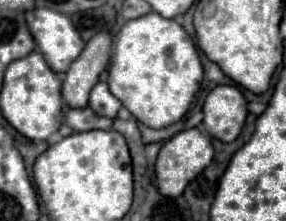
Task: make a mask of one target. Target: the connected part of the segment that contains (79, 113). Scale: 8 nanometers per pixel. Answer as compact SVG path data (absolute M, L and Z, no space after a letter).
M70 108L66 112L66 124L74 132L86 132L86 130L110 130L112 128L112 118L102 118L92 114L88 108Z

